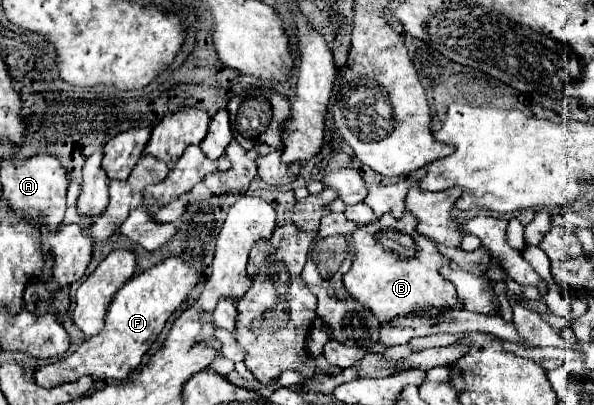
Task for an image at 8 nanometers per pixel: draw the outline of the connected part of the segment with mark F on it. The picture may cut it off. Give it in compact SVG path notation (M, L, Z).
M167 258L161 264L133 276L115 294L107 310L103 332L95 338L87 338L71 356L63 358L61 362L51 362L39 368L35 372L35 382L41 388L55 388L59 384L75 382L81 376L91 376L99 380L127 380L129 374L141 364L143 354L151 348L155 338L165 328L169 316L191 294L197 280L199 274L181 258Z

